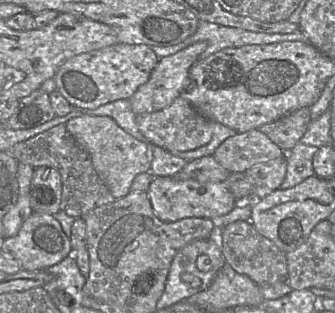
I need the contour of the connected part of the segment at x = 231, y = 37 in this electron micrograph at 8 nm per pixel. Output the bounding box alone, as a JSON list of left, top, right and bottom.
[151,20,308,60]

